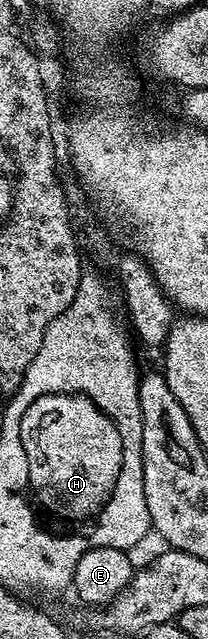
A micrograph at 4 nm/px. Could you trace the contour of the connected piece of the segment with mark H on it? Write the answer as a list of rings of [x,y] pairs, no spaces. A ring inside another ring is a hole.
[[[47,394],[32,404],[22,419],[21,437],[31,463],[31,486],[37,501],[65,515],[89,514],[104,501],[112,487],[122,453],[119,425],[112,421],[84,394]]]

